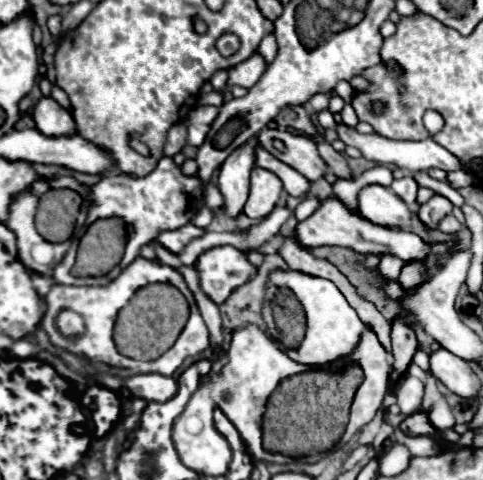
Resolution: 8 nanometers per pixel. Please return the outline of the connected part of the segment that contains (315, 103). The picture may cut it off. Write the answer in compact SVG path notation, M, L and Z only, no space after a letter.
M315 94L309 102L307 102L307 108L311 110L311 112L321 112L321 110L325 110L329 106L329 96L327 94Z

